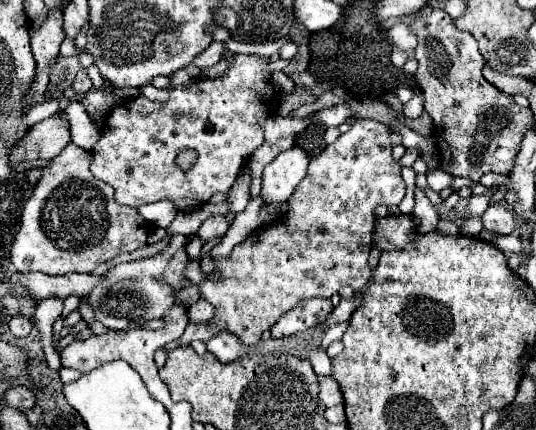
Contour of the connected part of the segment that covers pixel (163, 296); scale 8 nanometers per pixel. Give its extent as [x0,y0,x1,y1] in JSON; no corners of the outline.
[89,234,187,330]

